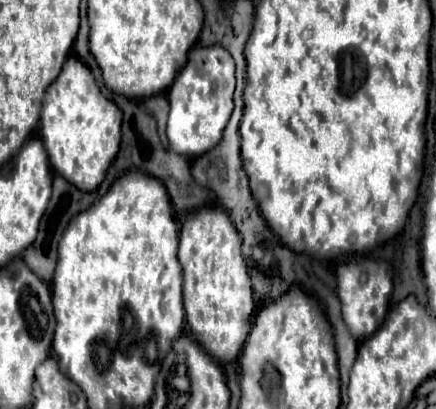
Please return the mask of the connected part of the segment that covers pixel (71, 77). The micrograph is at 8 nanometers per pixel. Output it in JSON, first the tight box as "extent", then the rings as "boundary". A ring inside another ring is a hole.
{"extent":[39,54,121,190],"boundary":[[[71,54],[55,82],[45,90],[39,126],[53,170],[81,190],[95,190],[119,150],[121,110],[101,94],[91,70],[81,58]]]}

